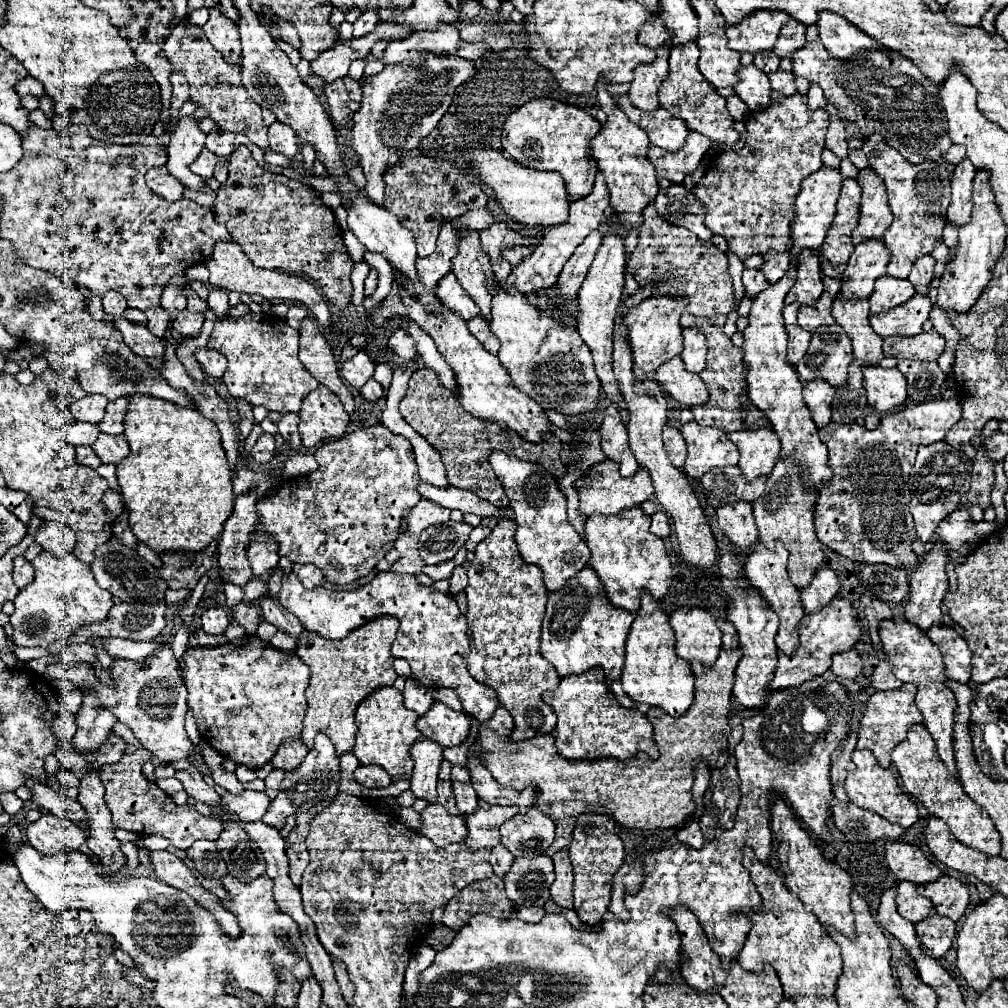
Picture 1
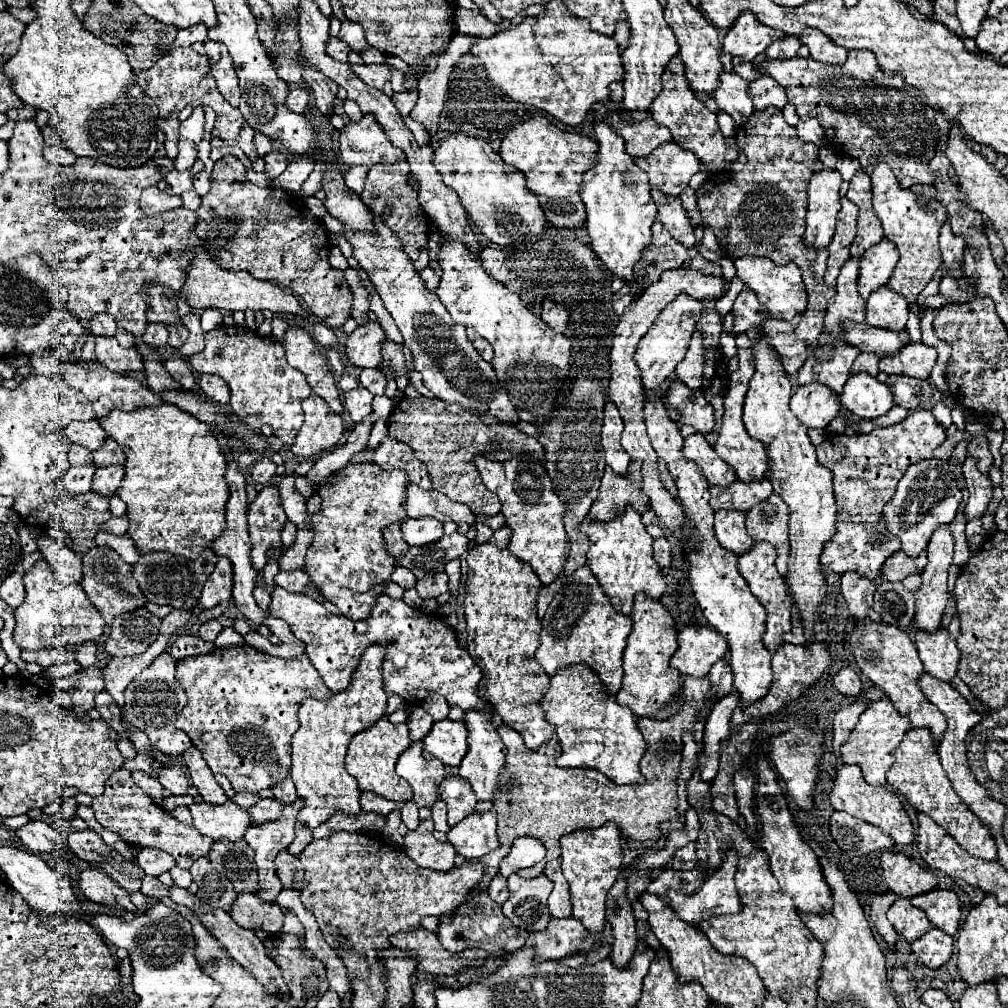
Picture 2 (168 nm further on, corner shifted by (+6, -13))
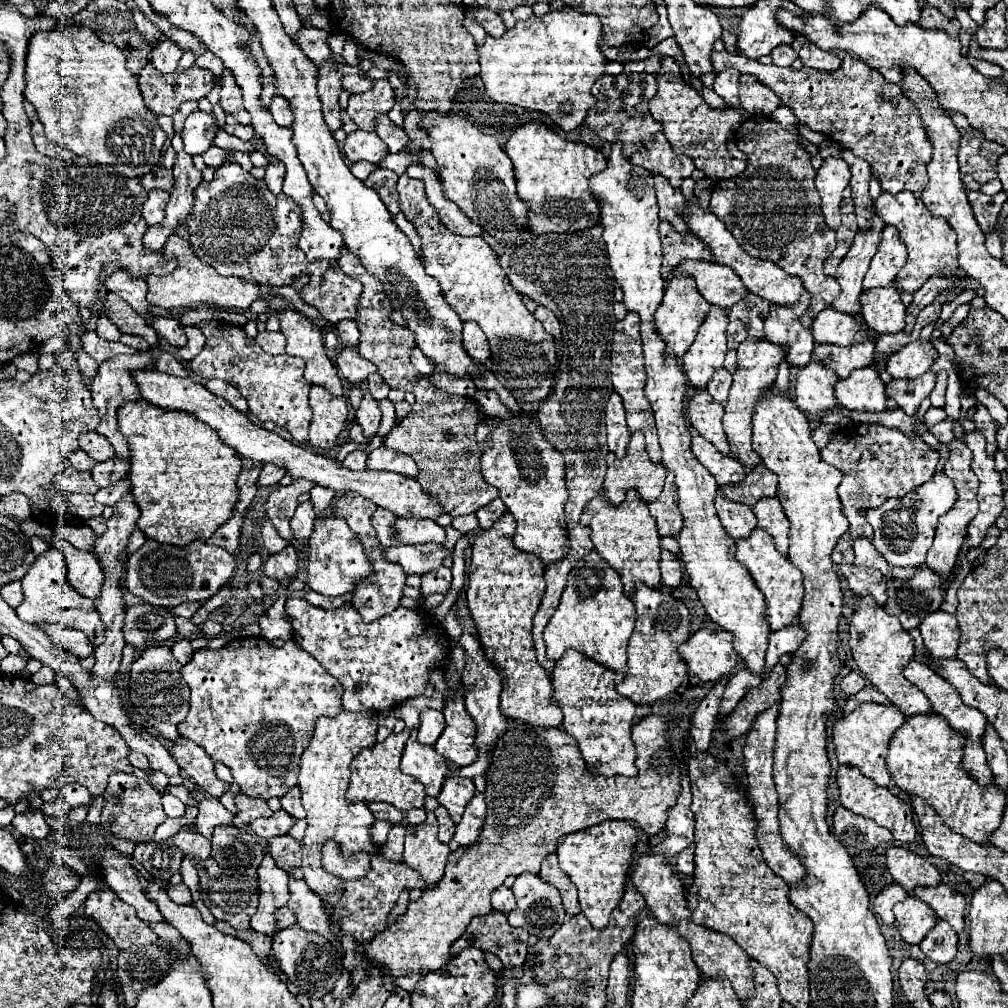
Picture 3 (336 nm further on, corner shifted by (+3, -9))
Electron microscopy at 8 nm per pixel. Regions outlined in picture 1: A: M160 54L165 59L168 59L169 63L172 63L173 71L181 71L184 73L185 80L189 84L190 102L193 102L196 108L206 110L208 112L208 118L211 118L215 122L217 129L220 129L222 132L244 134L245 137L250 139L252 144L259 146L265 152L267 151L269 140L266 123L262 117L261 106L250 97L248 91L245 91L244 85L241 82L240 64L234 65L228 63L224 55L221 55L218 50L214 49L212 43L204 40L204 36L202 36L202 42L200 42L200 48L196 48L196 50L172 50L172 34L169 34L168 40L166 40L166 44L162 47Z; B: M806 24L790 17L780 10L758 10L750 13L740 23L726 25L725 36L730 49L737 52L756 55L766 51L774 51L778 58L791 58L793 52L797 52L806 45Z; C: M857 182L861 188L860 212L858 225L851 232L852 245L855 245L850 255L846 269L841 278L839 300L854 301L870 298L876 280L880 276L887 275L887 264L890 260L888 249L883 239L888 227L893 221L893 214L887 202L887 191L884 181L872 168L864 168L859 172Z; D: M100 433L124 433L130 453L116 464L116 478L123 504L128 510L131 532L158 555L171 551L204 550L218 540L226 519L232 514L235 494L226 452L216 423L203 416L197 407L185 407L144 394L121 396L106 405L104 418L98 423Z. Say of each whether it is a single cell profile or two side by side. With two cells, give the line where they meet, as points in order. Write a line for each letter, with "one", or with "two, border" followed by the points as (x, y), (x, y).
A: one
B: two, border (791, 17), (779, 29), (778, 38), (775, 41), (773, 50)
C: two, border (882, 241), (866, 239), (855, 245)
D: two, border (131, 397), (122, 420), (124, 432)

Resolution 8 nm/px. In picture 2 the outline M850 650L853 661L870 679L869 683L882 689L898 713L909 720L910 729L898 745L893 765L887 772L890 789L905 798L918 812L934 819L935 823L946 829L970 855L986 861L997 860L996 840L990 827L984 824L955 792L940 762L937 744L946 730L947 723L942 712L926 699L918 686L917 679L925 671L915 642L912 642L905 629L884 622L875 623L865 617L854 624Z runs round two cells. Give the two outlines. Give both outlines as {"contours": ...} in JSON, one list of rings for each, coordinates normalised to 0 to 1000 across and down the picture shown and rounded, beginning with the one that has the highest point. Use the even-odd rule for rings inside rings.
{"contours":[[[[862,612],[850,615],[844,626],[843,645],[846,656],[863,674],[862,678],[877,686],[891,707],[901,712],[903,722],[923,723],[927,735],[932,738],[939,717],[935,706],[919,693],[911,681],[910,674],[918,667],[917,661],[908,637],[905,637],[898,624],[877,617],[868,618]]],[[[903,722],[895,732],[895,736],[891,739],[887,747],[887,756],[880,766],[880,777],[888,788],[898,792],[911,806],[922,809],[927,813],[930,818],[938,822],[938,825],[947,832],[947,834],[957,842],[962,848],[970,850],[973,853],[987,854],[989,853],[989,838],[988,833],[984,829],[982,820],[972,813],[966,808],[965,804],[954,795],[950,787],[947,786],[942,773],[940,773],[937,762],[933,756],[931,748],[931,740],[925,730],[923,723],[918,722]]]]}

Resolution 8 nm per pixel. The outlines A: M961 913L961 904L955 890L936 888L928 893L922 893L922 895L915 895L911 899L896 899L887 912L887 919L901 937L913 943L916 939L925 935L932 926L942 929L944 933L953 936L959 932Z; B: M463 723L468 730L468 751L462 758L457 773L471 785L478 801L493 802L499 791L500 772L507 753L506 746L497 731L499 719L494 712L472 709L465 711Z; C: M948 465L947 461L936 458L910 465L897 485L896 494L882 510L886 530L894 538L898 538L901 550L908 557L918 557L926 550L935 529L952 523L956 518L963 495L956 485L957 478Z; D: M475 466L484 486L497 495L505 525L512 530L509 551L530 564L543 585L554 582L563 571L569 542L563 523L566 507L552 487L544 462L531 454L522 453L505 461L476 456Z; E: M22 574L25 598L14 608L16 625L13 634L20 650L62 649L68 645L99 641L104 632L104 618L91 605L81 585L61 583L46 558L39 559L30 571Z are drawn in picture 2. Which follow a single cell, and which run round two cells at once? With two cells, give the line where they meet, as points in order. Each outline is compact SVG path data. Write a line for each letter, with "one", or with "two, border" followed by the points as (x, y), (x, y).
A: two, border (910, 899), (927, 916), (932, 925)
B: one
C: one
D: one
E: one

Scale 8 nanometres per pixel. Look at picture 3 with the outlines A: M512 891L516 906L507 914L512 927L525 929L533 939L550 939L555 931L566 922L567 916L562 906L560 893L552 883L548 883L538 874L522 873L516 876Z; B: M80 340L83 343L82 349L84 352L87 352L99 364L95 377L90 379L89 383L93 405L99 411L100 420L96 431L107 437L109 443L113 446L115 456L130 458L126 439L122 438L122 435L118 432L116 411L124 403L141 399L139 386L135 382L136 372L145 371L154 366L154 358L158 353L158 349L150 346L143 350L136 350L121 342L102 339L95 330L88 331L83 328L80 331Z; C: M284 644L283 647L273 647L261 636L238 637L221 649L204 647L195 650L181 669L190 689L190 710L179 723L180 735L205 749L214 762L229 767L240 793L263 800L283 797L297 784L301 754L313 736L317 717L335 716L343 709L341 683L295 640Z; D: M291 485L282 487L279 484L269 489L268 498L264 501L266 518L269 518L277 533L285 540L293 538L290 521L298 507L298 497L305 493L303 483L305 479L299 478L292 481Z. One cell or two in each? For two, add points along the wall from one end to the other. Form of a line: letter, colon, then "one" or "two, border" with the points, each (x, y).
A: one
B: two, border (136, 351), (113, 356), (99, 364)
C: one
D: one

